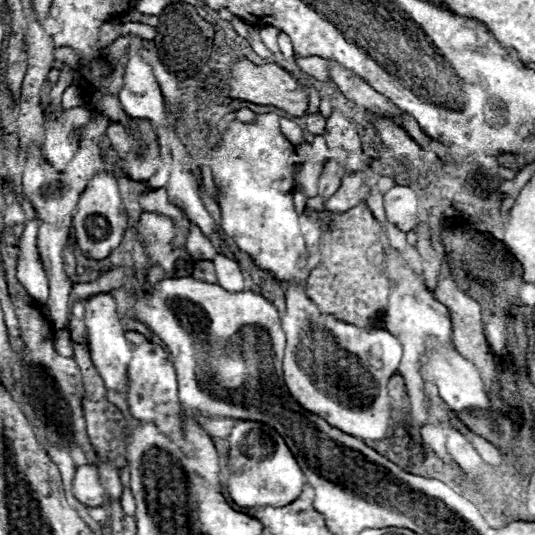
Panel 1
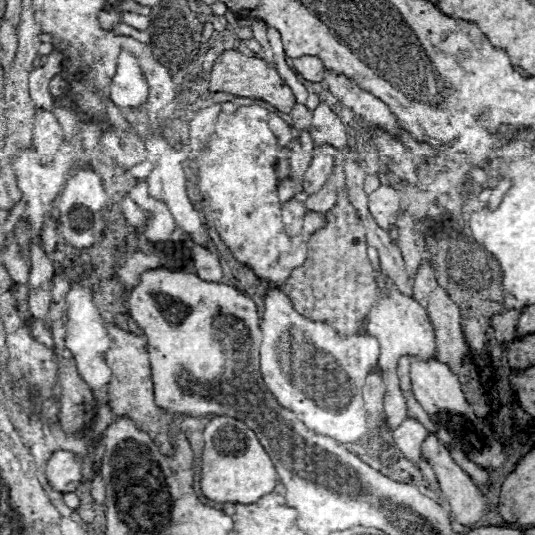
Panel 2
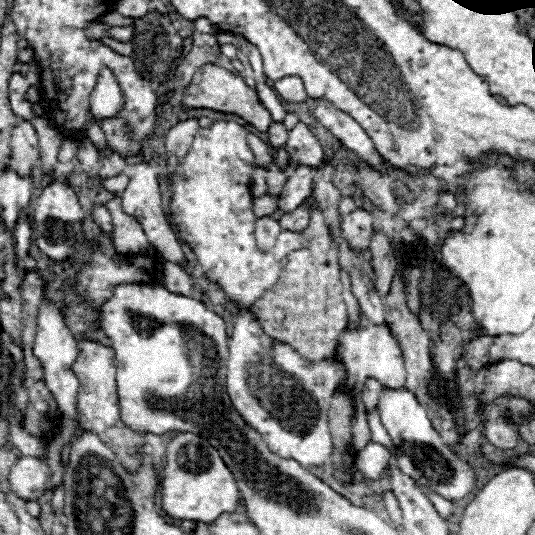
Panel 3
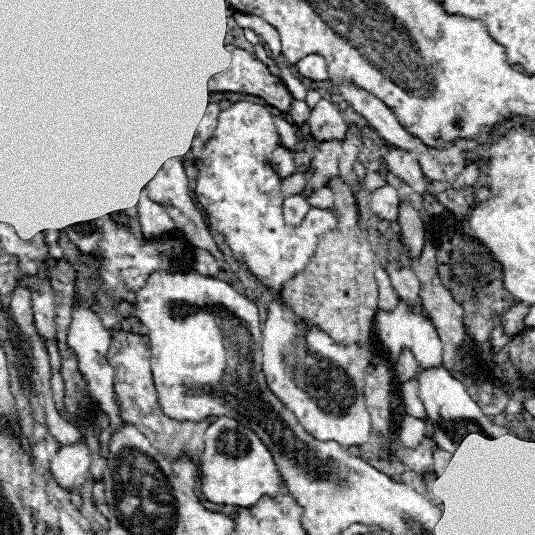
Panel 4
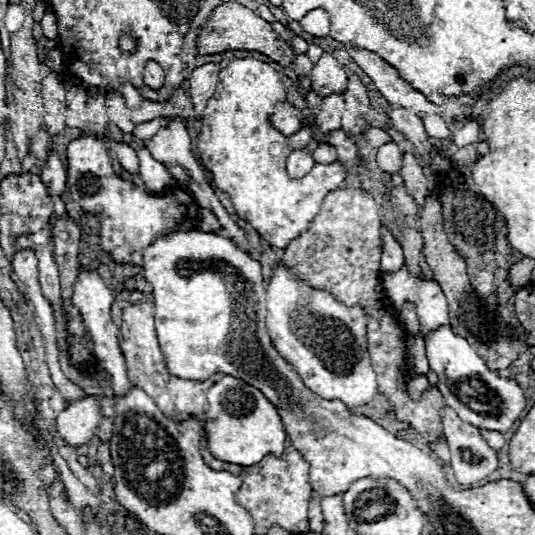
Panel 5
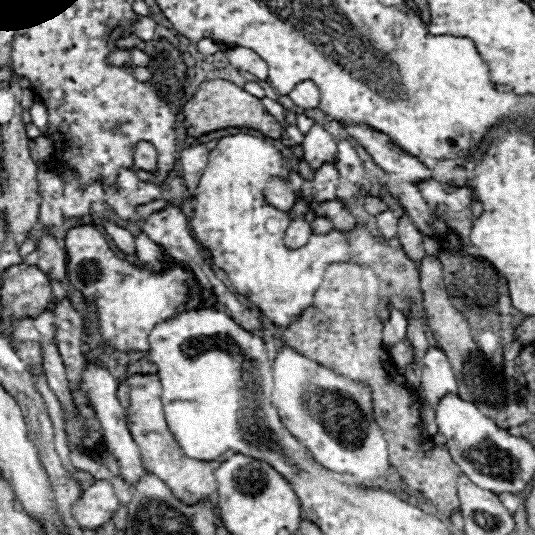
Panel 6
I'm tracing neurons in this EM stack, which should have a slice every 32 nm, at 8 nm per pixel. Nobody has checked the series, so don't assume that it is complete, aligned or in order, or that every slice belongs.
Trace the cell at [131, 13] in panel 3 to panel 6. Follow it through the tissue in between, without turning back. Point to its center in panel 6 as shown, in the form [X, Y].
[145, 28]

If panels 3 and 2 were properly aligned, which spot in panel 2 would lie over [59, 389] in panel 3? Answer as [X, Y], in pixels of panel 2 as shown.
[94, 379]

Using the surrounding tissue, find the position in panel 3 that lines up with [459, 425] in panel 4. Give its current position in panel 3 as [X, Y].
[422, 452]

